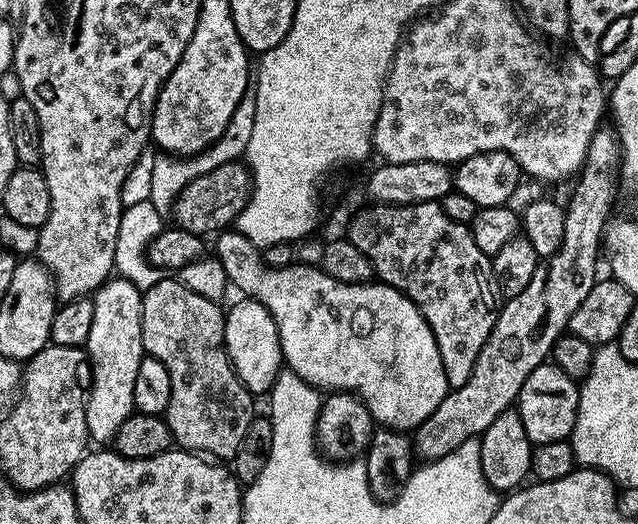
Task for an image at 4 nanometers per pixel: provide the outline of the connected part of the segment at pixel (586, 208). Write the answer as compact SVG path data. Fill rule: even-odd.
M597 126L596 131L592 134L592 140L588 143L584 165L571 184L571 186L573 185L572 196L569 197L568 203L566 202L564 207L560 248L554 254L541 258L539 265L534 269L534 277L530 277L530 285L526 285L526 289L522 289L522 293L511 296L501 306L500 316L496 318L494 329L490 333L490 337L486 337L486 345L482 349L482 353L478 353L478 361L474 361L474 373L470 377L470 381L466 381L466 385L461 387L451 388L442 401L442 405L438 405L438 409L434 409L434 413L430 413L430 417L426 417L426 421L422 421L422 425L416 428L414 451L419 458L421 455L421 460L441 459L446 457L446 453L454 453L454 449L458 449L458 445L462 445L462 441L480 439L484 431L488 430L502 413L510 410L519 399L522 385L526 385L526 377L530 377L530 373L534 373L534 369L538 369L538 365L551 356L552 346L556 344L556 340L568 331L568 322L574 309L578 309L578 305L582 305L586 293L590 293L590 289L598 278L596 255L598 259L604 228L613 214L611 211L612 201L616 197L616 179L618 183L620 178L620 138L616 136L616 132L611 126Z

